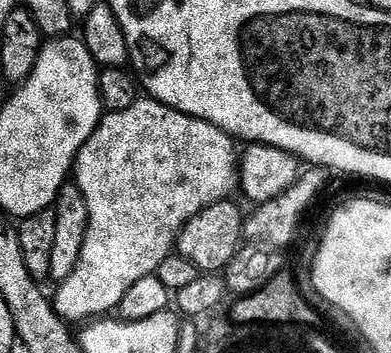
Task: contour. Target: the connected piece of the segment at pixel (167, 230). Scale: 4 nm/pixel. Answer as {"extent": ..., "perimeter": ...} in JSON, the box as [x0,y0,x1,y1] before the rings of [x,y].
{"extent":[66,104,238,324],"perimeter":[[[133,104],[125,110],[105,113],[101,117],[100,124],[96,127],[95,132],[86,140],[84,147],[76,153],[74,182],[76,178],[77,187],[75,186],[75,189],[84,200],[84,208],[88,213],[88,224],[84,231],[84,243],[80,249],[80,259],[76,261],[76,267],[66,283],[69,318],[67,321],[69,323],[80,322],[79,324],[84,324],[89,320],[96,320],[107,315],[104,314],[107,310],[115,311],[119,307],[122,296],[126,296],[126,292],[130,292],[130,288],[134,288],[134,284],[138,284],[138,280],[153,277],[158,264],[162,264],[162,260],[166,260],[173,253],[176,240],[180,236],[180,229],[194,216],[198,216],[198,212],[210,208],[216,202],[225,201],[229,197],[228,189],[231,188],[232,182],[234,186],[234,169],[237,167],[238,158],[236,162],[235,156],[232,155],[234,142],[229,135],[217,130],[215,126],[200,122],[196,118],[190,118],[186,114],[177,114],[167,108],[161,109],[159,111],[161,114],[155,114],[150,107],[140,105]]]}

